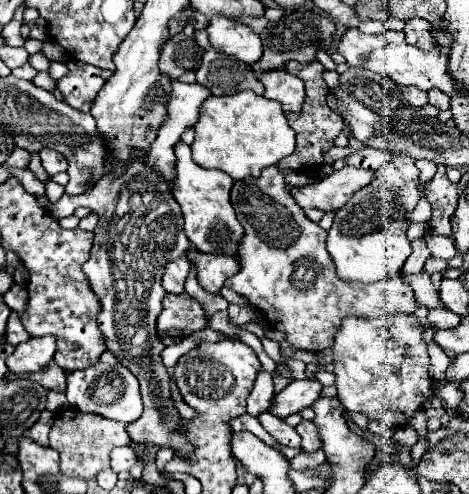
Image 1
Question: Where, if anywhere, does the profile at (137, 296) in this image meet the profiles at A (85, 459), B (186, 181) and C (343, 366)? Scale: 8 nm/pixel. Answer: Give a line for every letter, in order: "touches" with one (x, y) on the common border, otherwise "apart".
A: touches (127, 432)
B: touches (182, 219)
C: apart

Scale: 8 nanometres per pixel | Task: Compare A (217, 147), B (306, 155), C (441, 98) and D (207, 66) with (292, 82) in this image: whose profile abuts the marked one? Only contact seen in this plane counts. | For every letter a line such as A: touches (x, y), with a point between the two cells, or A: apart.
A: touches (276, 101)
B: touches (303, 86)
C: apart
D: touches (261, 83)

